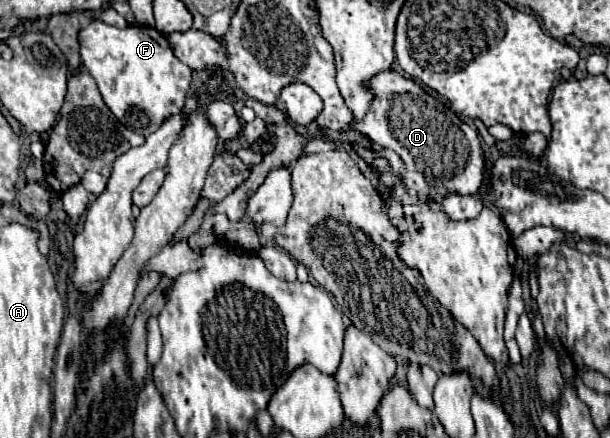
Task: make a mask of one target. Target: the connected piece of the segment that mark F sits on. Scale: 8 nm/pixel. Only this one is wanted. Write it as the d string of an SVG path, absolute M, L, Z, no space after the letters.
M92 21L80 31L80 57L94 77L104 103L130 131L148 137L158 131L162 121L180 113L190 89L192 69L176 59L168 39L156 29L140 25L118 29L104 21Z

